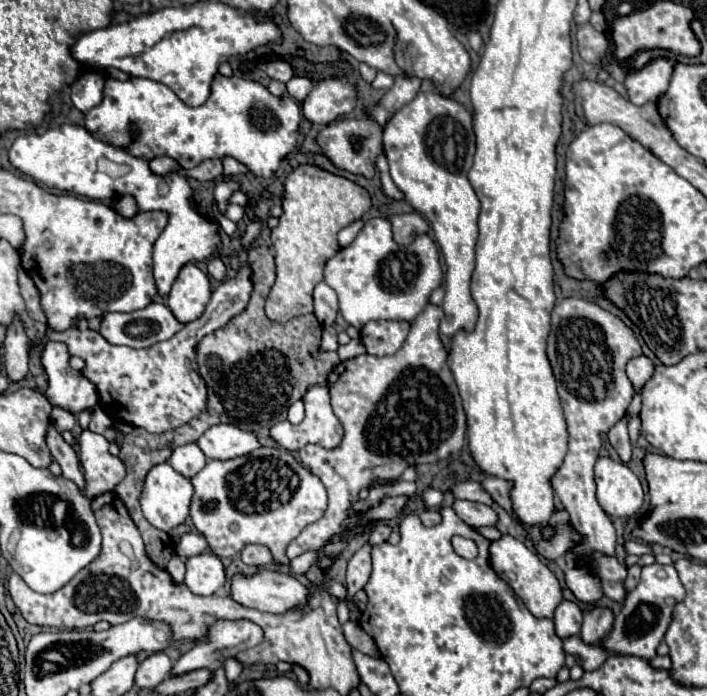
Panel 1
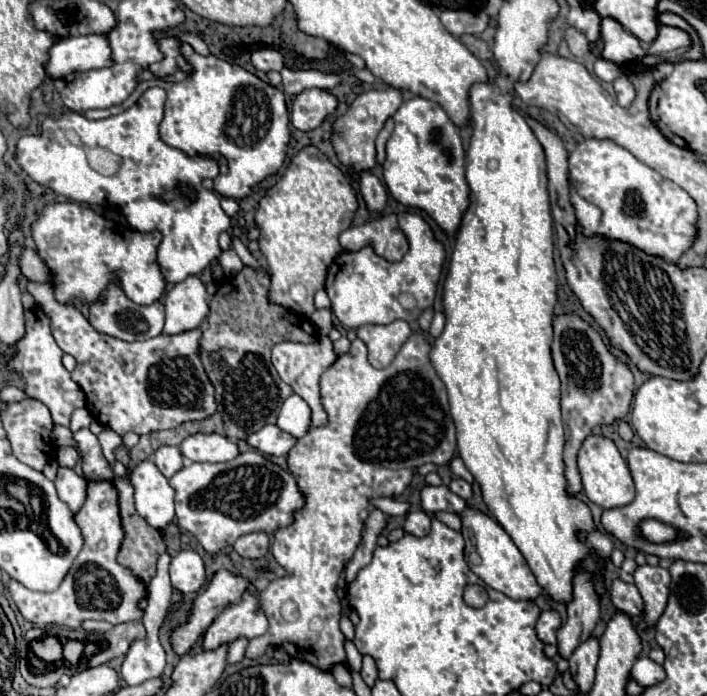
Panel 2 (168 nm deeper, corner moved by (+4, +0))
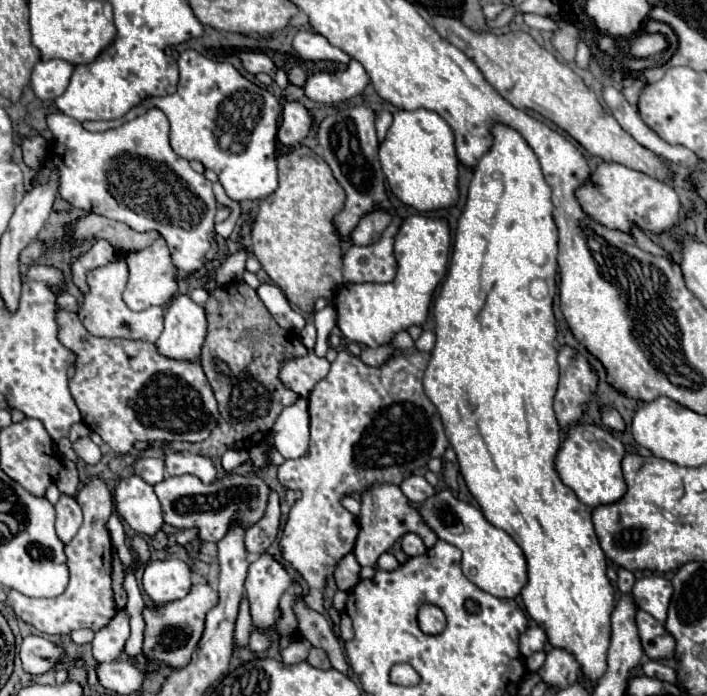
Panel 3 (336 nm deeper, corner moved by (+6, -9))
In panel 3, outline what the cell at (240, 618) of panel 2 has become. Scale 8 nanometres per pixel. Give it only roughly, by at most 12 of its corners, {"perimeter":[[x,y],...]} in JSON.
{"perimeter":[[263,553],[249,565],[253,625],[273,627],[287,571]]}

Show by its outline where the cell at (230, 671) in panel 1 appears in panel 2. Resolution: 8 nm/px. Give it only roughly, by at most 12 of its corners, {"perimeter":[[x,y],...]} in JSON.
{"perimeter":[[245,636],[229,644],[229,662],[243,660],[247,644]]}

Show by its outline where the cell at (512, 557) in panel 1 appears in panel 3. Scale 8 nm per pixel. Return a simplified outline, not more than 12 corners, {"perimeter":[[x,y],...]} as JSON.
{"perimeter":[[449,491],[413,507],[461,549],[463,575],[501,599],[527,583],[523,551]]}

